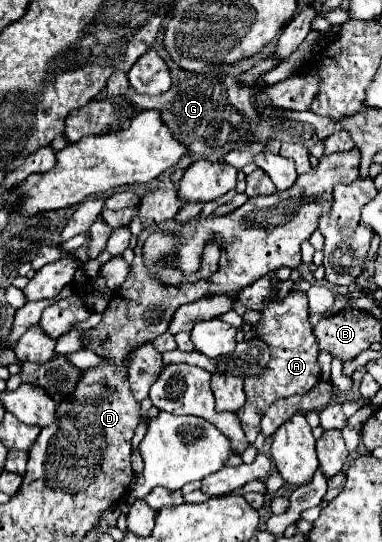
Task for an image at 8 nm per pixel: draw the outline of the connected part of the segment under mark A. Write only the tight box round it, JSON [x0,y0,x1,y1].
[237,293,321,443]

